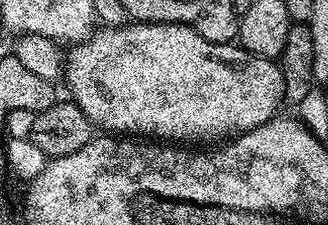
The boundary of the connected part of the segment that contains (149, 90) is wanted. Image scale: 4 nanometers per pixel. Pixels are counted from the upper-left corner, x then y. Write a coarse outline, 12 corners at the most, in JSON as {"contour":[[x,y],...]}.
{"contour":[[188,25],[67,50],[97,130],[224,143],[281,112],[271,57]]}

